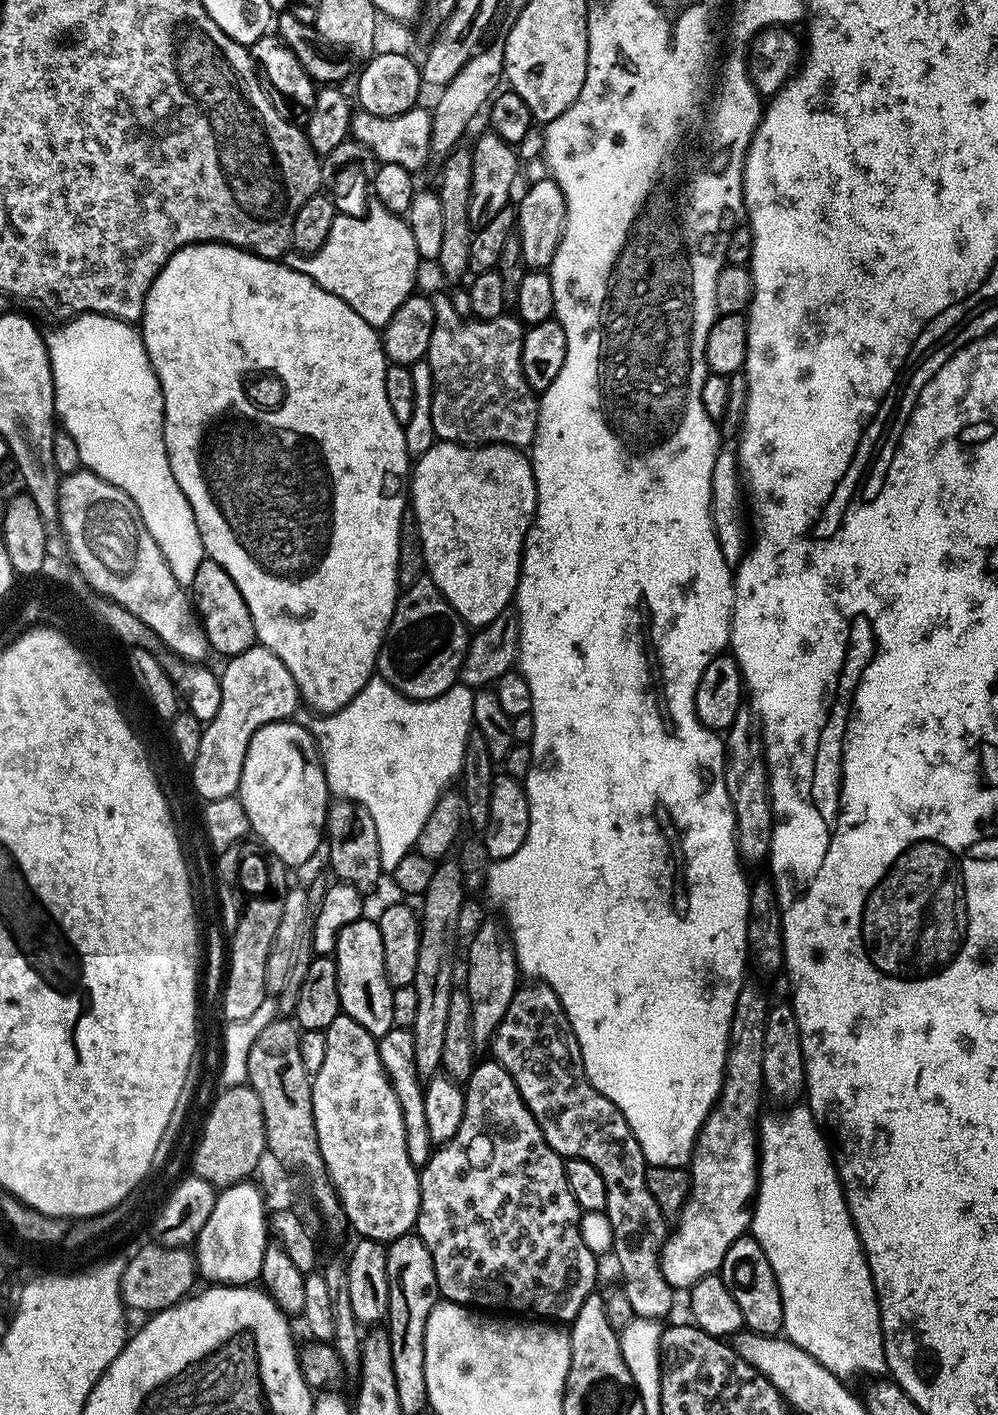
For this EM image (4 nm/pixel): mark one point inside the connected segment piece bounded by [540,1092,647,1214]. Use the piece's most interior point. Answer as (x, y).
(592, 1129)

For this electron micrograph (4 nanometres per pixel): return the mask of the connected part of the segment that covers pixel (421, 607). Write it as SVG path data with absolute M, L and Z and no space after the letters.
M430 578L416 580L412 586L399 593L384 645L376 659L376 672L379 679L394 686L403 696L412 700L421 699L422 694L415 690L424 682L434 666L444 666L452 652L462 654L468 648L469 625L456 613L454 606L438 590Z

